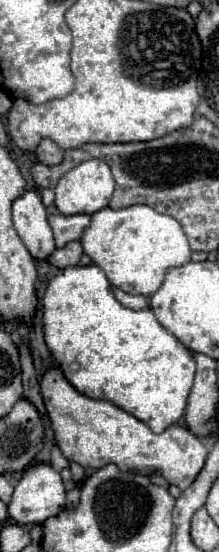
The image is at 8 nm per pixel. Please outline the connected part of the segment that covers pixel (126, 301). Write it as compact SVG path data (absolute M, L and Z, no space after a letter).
M112 288L114 298L118 298L118 302L122 302L122 306L130 308L130 310L144 310L150 308L150 300L146 296L130 296L118 288Z

